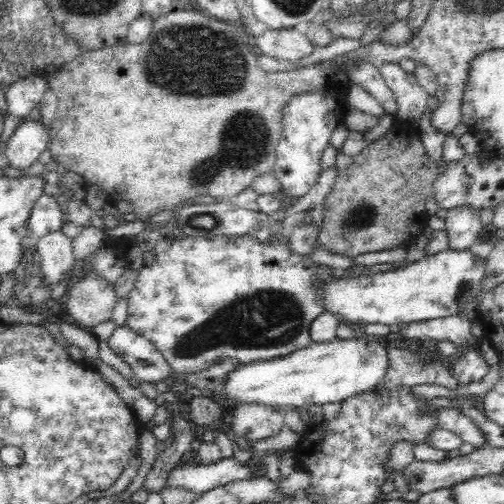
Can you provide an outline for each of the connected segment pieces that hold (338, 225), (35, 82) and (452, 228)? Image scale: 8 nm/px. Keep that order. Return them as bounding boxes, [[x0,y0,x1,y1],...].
[[318,120,448,258],[5,77,49,118],[445,205,483,250]]

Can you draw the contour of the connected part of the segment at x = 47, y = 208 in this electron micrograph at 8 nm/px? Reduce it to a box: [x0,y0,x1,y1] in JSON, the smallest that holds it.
[28,196,63,238]

